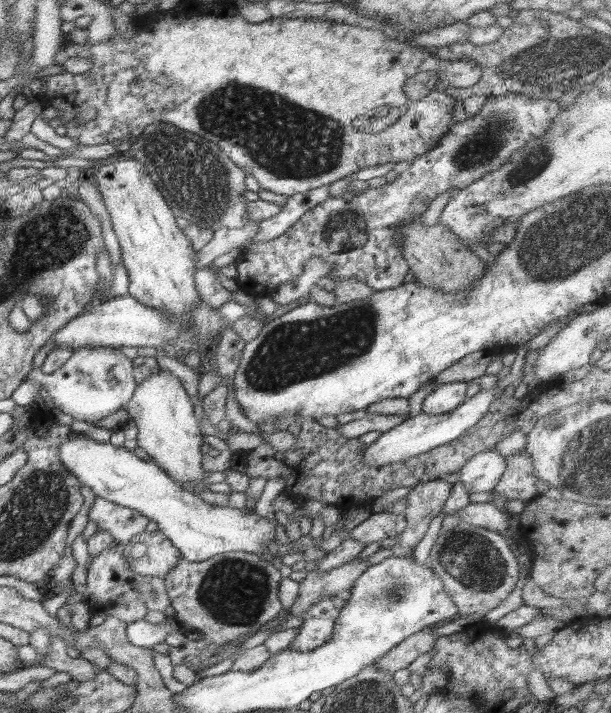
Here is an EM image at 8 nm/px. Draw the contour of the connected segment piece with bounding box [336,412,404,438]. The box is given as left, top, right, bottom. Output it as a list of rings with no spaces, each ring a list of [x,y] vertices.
[[[360,413],[354,420],[347,424],[338,424],[336,429],[344,438],[358,438],[366,432],[374,432],[374,430],[380,430],[380,432],[386,432],[394,426],[398,426],[404,421],[402,416],[398,415],[383,415],[376,413]]]

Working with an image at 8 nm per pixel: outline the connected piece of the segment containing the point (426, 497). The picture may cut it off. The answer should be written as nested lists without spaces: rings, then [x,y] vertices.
[[[442,479],[416,485],[405,498],[407,508],[403,514],[406,518],[406,529],[399,535],[394,546],[372,554],[368,558],[369,566],[391,557],[412,559],[414,549],[427,533],[431,521],[443,512],[446,500],[451,498],[452,488],[453,484]]]

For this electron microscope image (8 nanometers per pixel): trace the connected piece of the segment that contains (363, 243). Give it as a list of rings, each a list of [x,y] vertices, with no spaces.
[[[510,92],[504,96],[487,97],[486,103],[478,113],[462,122],[456,122],[440,138],[435,148],[414,159],[408,169],[400,173],[393,182],[387,182],[380,188],[368,187],[363,192],[349,187],[342,196],[328,198],[325,202],[313,206],[298,222],[274,240],[248,245],[236,259],[237,289],[253,297],[271,296],[282,284],[301,276],[310,257],[322,257],[334,263],[333,273],[337,280],[356,278],[374,291],[399,288],[405,284],[409,266],[400,248],[402,232],[398,230],[398,225],[414,215],[424,214],[439,194],[452,188],[466,188],[486,173],[505,165],[513,157],[513,153],[524,147],[532,137],[540,137],[546,133],[548,125],[560,111],[564,111],[564,107],[560,107],[556,100],[532,98],[525,93]]]

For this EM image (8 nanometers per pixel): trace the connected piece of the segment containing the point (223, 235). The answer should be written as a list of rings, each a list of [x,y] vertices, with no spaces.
[[[251,222],[246,224],[244,228],[232,229],[232,228],[220,228],[220,230],[213,231],[213,236],[210,242],[196,253],[196,270],[198,268],[208,268],[208,266],[213,267],[212,262],[226,254],[234,248],[242,248],[245,246],[250,237],[256,235],[258,231],[259,222]]]

